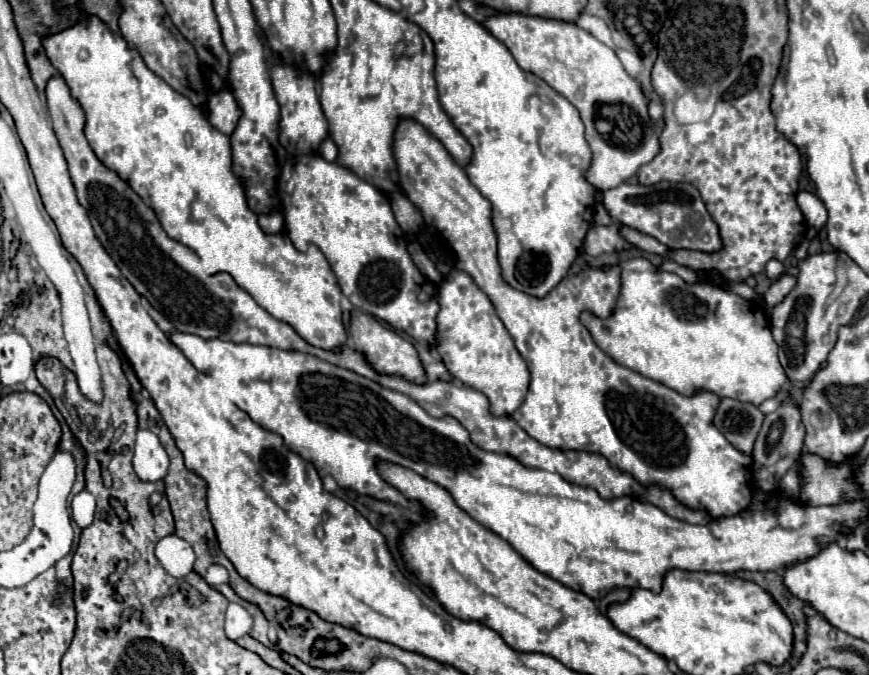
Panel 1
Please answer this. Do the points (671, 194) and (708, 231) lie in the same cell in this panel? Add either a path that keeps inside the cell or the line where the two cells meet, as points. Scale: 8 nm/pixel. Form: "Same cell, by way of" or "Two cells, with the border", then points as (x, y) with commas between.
Same cell, by way of (691, 213)

